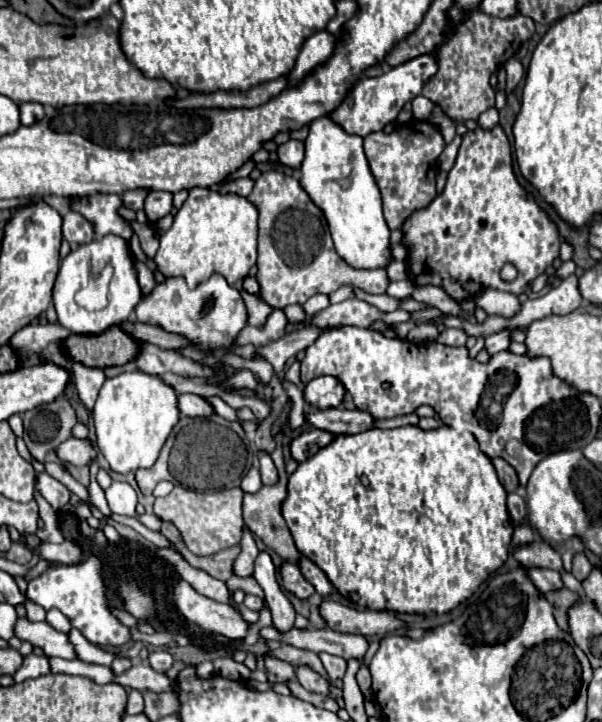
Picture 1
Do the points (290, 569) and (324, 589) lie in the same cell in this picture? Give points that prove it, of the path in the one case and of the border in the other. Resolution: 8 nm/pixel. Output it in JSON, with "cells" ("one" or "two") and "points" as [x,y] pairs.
{"cells":"two","points":[[299,565],[299,568],[301,569],[303,576],[313,585],[315,596]]}

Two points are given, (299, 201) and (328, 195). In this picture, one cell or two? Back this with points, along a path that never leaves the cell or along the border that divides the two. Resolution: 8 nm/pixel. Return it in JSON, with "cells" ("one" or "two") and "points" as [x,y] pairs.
{"cells":"two","points":[[300,178],[301,186],[305,189],[305,192],[309,194],[311,200],[323,211],[337,254],[349,266],[357,270]]}

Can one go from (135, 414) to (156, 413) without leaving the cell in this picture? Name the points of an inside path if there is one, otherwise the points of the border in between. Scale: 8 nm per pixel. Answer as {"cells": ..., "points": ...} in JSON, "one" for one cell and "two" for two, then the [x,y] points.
{"cells":"one","points":[[146,415]]}

